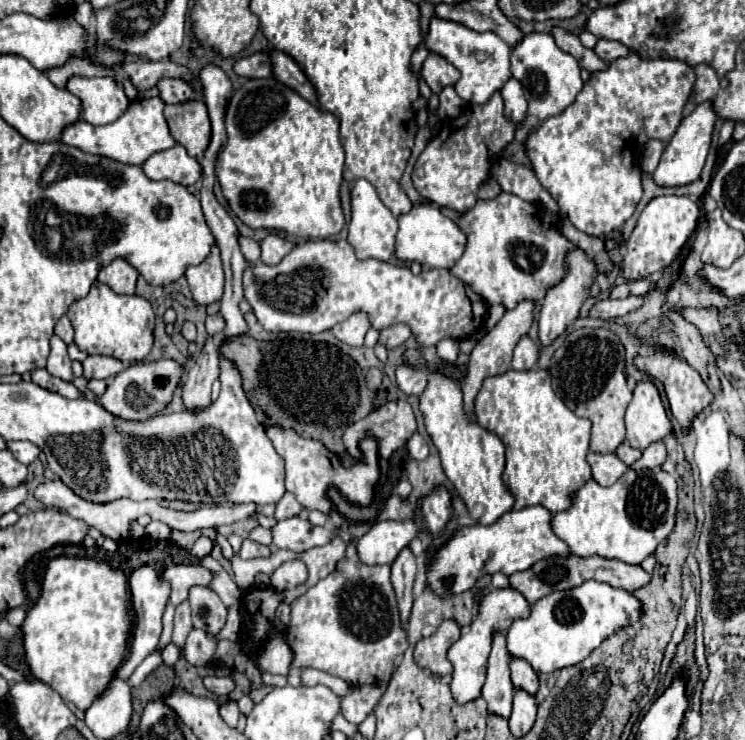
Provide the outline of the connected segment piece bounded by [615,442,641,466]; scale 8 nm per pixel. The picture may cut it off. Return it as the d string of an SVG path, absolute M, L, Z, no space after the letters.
M623 442L619 448L617 448L617 452L615 452L627 466L631 466L635 460L639 460L639 456L641 456L641 450L635 450L635 448L631 448L627 442Z

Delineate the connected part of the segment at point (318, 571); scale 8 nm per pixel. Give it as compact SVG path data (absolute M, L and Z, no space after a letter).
M337 536L335 540L331 540L329 544L321 546L321 548L311 548L303 554L291 554L293 556L299 556L303 558L303 562L308 569L309 575L306 583L297 587L294 590L287 590L283 594L283 602L285 604L291 604L297 596L304 594L311 586L315 585L315 582L319 582L321 578L325 578L327 574L331 574L337 566L337 562L345 556L345 542Z

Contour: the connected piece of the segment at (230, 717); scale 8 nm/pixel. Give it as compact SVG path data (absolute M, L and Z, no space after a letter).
M221 704L221 708L219 708L219 714L221 714L221 718L227 722L227 724L237 724L237 720L239 720L239 708L237 706L223 706Z

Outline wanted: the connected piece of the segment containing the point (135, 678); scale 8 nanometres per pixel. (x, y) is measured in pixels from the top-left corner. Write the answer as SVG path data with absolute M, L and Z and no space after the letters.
M151 653L150 656L147 656L145 660L134 670L133 674L130 676L127 683L131 688L140 685L144 679L158 668L163 663L160 653Z

